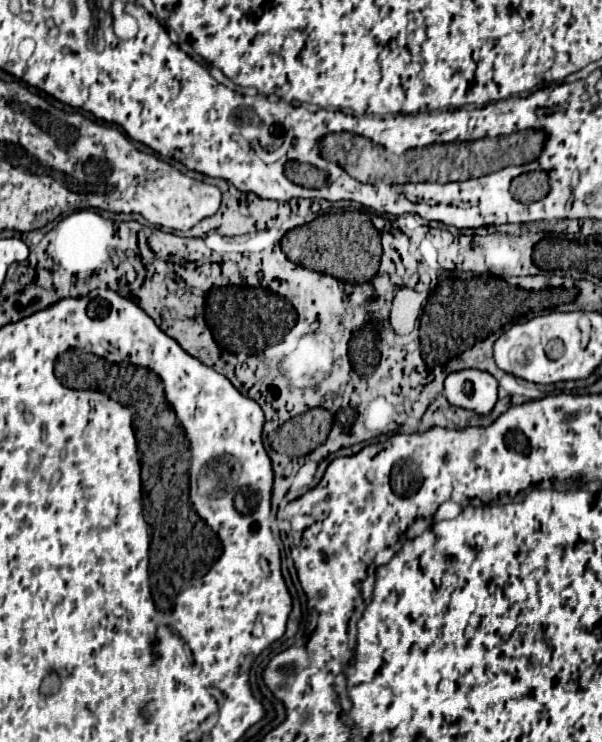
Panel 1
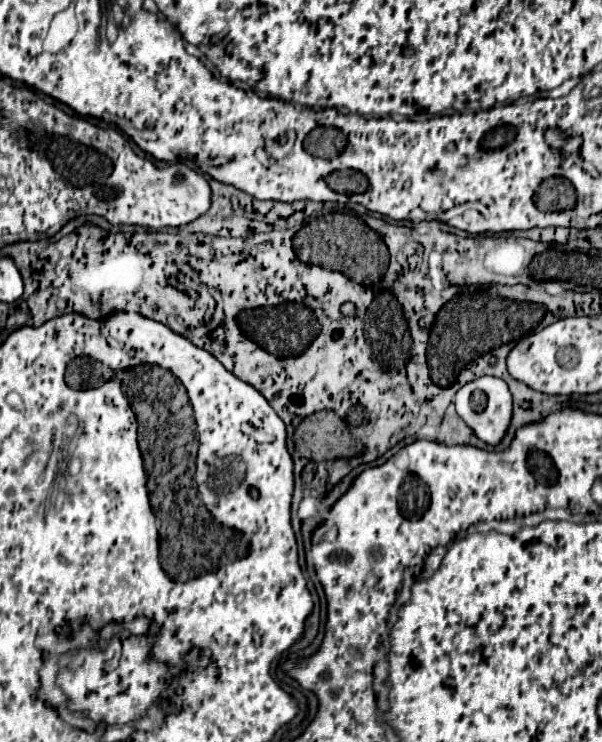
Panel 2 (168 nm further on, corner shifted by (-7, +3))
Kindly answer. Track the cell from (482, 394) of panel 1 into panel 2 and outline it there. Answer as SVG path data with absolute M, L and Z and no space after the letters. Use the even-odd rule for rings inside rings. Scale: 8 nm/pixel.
M480 377L480 379L464 385L456 393L454 405L456 405L458 415L464 419L464 423L474 431L474 435L480 441L496 447L504 439L504 435L510 427L510 421L512 421L512 395L504 381L500 381L498 377Z

